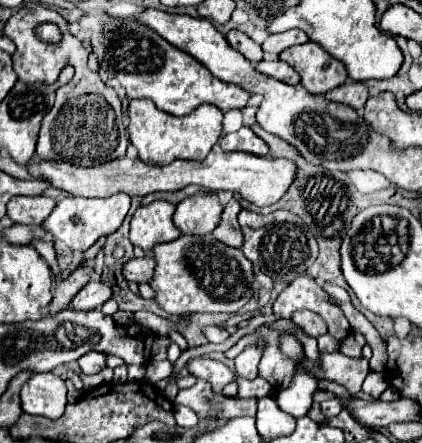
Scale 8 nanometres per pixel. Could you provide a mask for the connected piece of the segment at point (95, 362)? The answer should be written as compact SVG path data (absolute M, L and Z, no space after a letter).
M89 353L89 355L83 355L77 363L85 375L93 375L93 373L99 373L101 369L105 369L105 355L103 353Z

